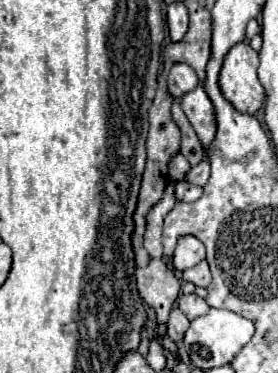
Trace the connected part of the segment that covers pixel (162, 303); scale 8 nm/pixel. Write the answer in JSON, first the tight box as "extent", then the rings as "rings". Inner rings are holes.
{"extent":[134,259,182,341],"rings":[[[150,259],[150,263],[146,267],[136,269],[134,279],[136,279],[136,285],[138,285],[140,297],[144,297],[144,301],[152,309],[156,309],[156,317],[158,317],[156,339],[162,341],[162,335],[166,331],[168,313],[170,313],[170,309],[174,307],[174,303],[180,295],[182,283],[166,267],[164,259]]]}

